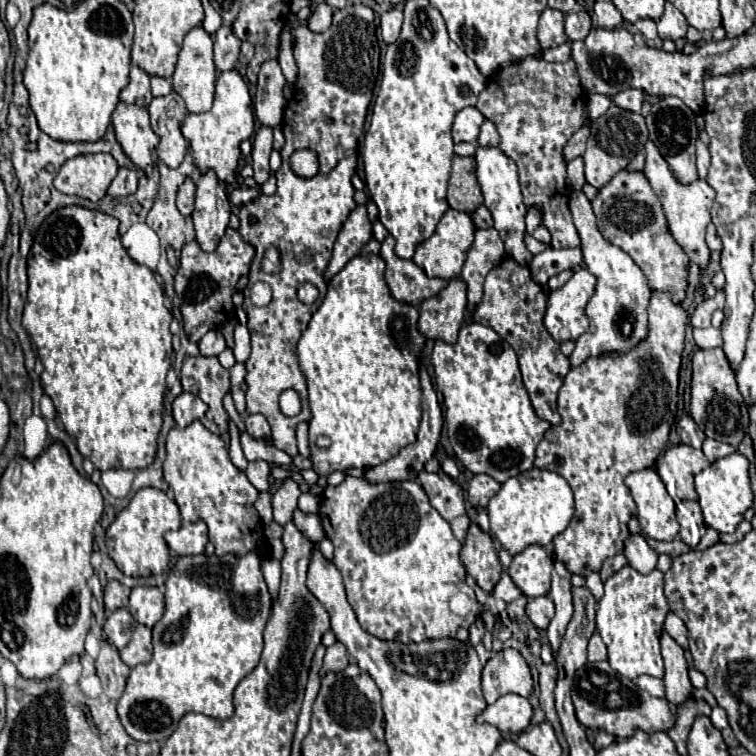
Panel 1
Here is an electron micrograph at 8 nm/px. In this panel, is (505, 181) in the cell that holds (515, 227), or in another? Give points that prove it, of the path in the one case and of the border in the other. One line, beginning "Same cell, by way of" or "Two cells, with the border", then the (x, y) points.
Same cell, by way of (507, 216)

